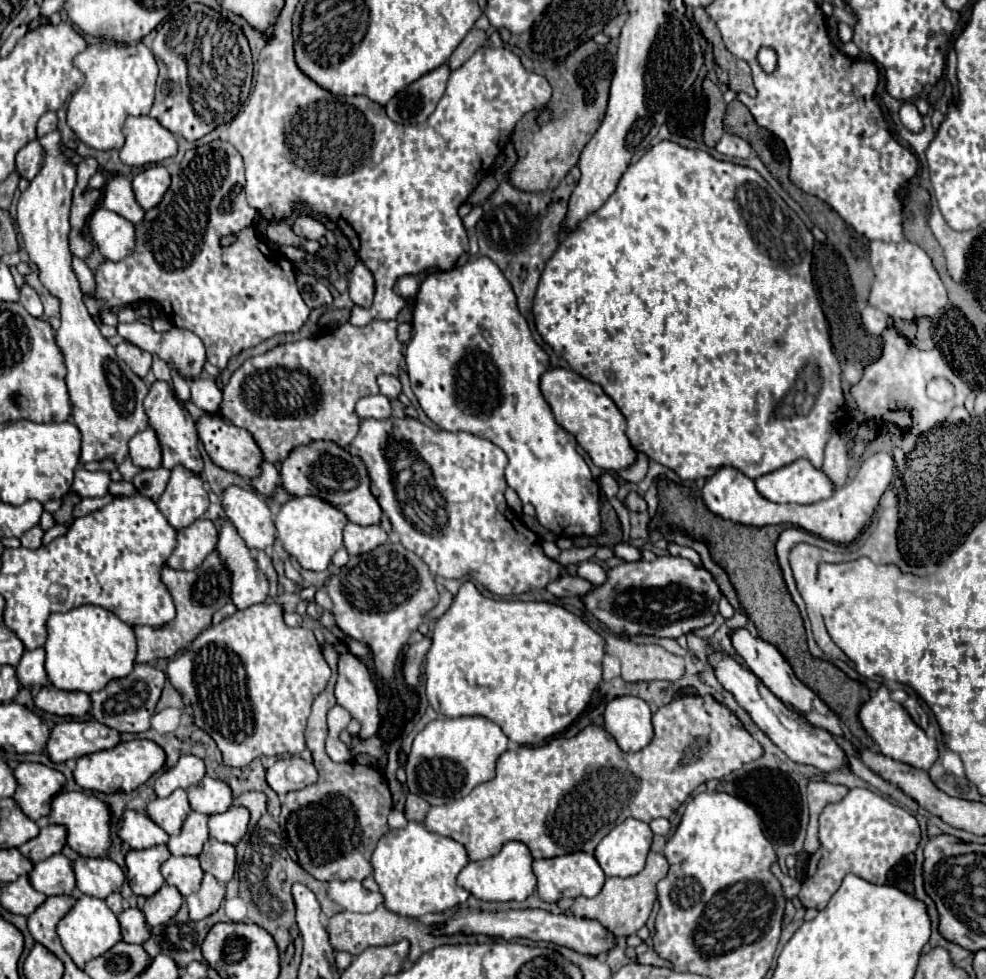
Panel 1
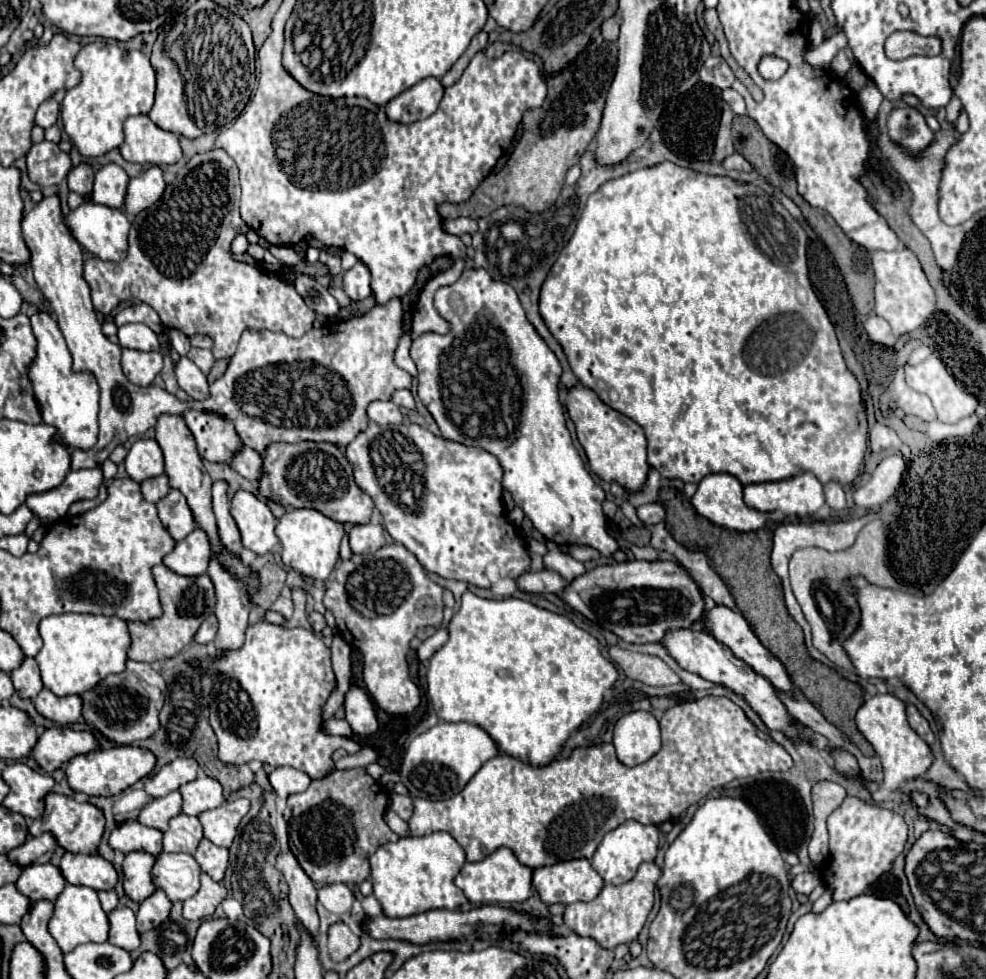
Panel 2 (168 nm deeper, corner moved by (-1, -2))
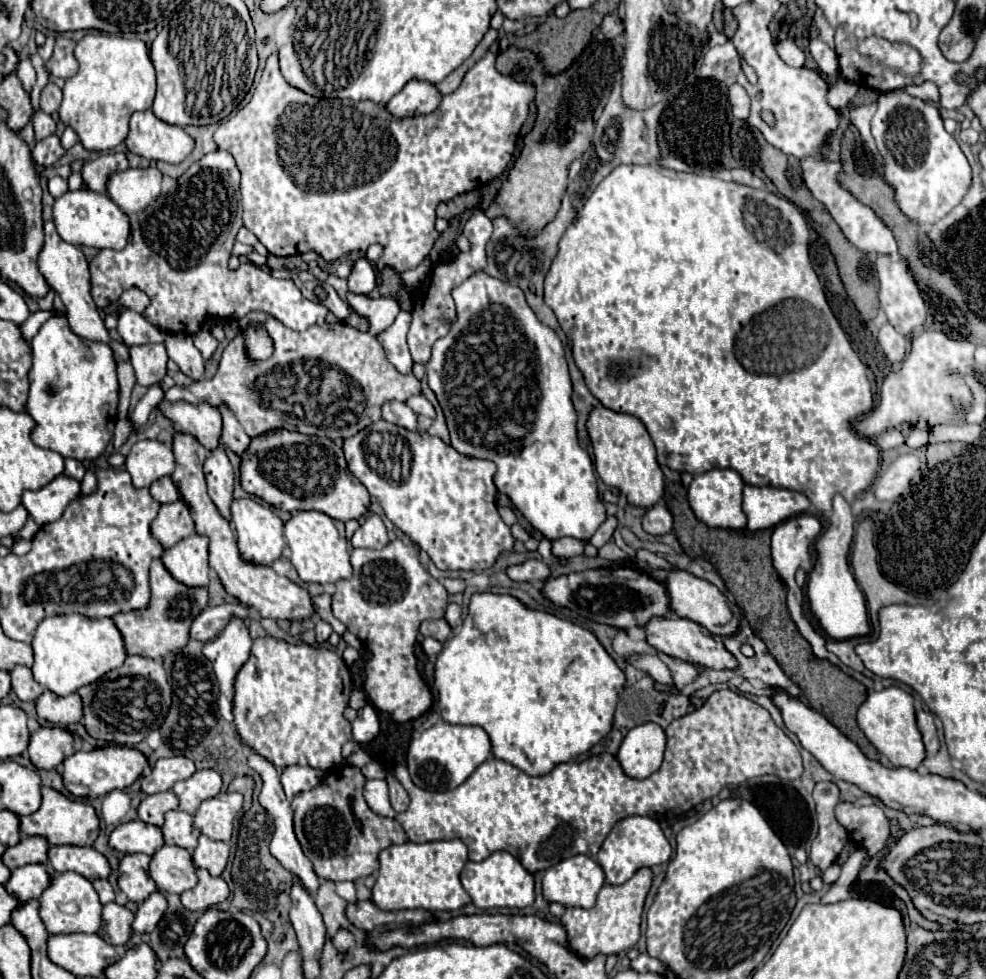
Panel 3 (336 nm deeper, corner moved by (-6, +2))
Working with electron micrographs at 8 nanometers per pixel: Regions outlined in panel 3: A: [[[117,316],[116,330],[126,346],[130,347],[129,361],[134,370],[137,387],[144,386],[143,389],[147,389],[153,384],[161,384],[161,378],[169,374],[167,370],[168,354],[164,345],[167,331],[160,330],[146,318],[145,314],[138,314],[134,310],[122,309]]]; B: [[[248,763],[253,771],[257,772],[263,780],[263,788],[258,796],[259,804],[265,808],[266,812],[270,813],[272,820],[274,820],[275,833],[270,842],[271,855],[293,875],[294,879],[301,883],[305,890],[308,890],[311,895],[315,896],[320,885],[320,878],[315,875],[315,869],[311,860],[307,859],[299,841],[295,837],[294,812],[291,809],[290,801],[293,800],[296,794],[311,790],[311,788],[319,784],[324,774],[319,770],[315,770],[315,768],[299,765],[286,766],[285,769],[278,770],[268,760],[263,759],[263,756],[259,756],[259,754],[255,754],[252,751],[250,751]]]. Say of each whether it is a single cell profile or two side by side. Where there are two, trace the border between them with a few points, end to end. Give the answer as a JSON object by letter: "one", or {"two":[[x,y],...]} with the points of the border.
{"A":{"two":[[163,343],[149,342],[130,347]]},"B":{"two":[[279,770],[281,787],[285,796],[290,800]]}}

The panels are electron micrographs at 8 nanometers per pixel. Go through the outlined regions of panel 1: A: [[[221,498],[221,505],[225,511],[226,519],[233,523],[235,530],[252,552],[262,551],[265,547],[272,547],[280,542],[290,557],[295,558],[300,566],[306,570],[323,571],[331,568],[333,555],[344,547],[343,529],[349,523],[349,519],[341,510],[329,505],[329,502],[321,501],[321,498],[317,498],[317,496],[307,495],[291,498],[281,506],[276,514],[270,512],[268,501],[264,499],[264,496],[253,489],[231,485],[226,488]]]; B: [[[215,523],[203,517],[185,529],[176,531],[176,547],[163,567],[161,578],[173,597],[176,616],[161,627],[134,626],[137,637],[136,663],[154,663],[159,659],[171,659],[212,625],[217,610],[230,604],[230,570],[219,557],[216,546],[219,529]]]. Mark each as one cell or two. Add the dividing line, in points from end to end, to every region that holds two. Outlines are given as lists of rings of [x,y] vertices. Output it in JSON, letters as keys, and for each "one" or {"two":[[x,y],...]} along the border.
{"A":{"two":[[273,514],[275,528],[277,541]]},"B":{"two":[[215,549],[193,569],[175,569],[168,565],[166,566]]}}

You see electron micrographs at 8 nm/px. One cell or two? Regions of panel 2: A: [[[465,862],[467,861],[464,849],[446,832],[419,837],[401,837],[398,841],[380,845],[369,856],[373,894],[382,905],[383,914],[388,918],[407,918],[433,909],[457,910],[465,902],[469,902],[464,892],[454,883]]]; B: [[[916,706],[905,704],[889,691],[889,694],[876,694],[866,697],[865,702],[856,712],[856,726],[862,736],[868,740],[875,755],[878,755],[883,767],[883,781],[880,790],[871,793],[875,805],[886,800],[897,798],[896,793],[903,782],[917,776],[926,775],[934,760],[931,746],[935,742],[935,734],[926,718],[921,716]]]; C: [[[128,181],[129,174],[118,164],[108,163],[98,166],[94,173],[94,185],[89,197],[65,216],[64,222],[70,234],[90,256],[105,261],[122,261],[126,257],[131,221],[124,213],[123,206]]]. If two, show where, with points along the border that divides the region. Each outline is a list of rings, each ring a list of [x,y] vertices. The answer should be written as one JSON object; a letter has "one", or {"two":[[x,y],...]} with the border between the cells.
{"A":"one","B":{"two":[[907,705],[905,708],[907,722],[930,746]]},"C":{"two":[[88,198],[96,203],[122,209]]}}

